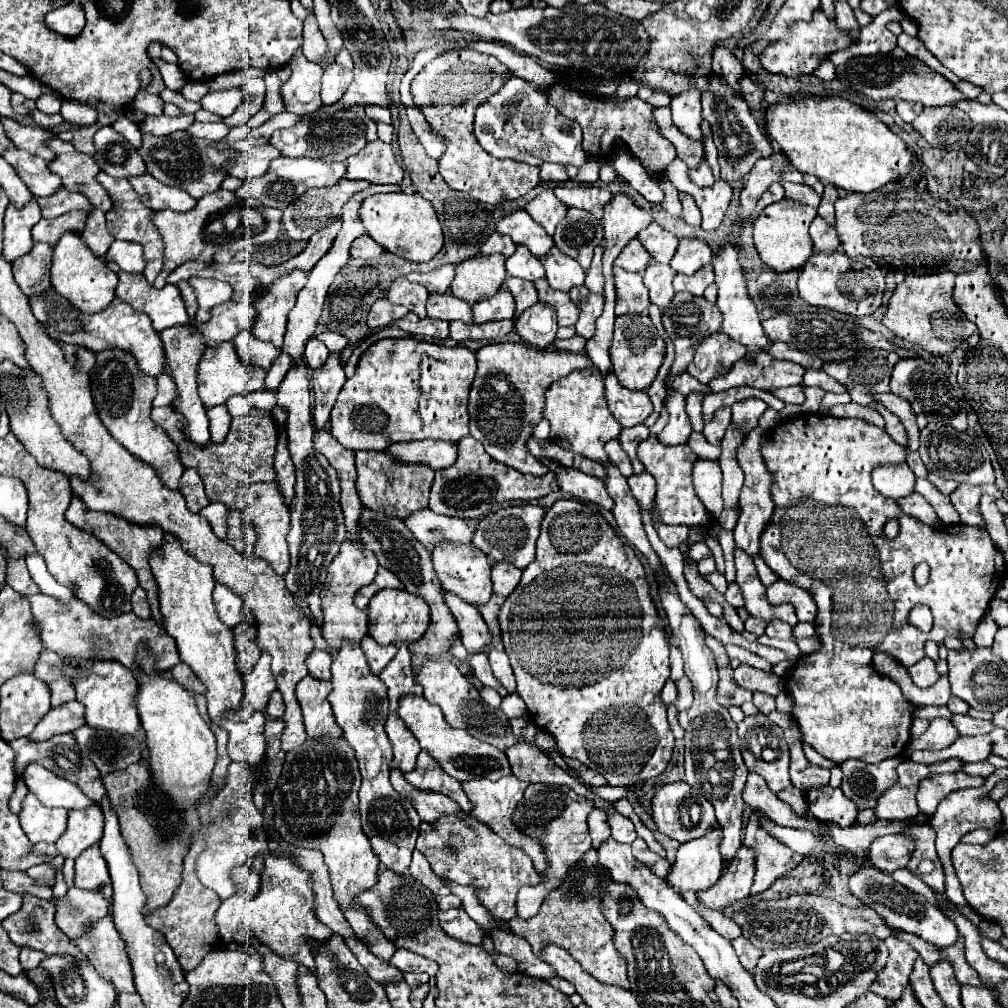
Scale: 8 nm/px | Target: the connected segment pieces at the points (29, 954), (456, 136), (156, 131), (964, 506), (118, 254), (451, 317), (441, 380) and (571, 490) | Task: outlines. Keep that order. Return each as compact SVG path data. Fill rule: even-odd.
M21 949L19 959L21 959L21 965L23 965L23 971L35 969L43 957L45 957L45 955L39 953L39 951L33 951L33 949Z
M449 51L429 61L411 83L411 97L417 109L425 115L431 131L443 137L447 149L439 159L439 173L451 189L469 193L473 199L489 205L499 205L503 199L513 201L527 195L539 183L539 167L515 161L495 159L485 153L473 135L473 115L477 103L497 91L513 77L495 57L475 51ZM461 67L461 87L457 87Z
M181 115L181 117L145 117L145 121L139 125L143 131L153 131L153 135L169 135L173 131L185 131L193 123L193 115Z
M959 485L957 491L951 495L951 503L957 509L963 525L985 529L985 521L979 511L979 497L985 493L987 493L987 485L981 485L981 487Z
M115 241L107 255L105 261L117 263L123 271L129 273L143 273L145 269L145 259L143 259L143 247L137 243L125 243L125 241Z
M431 293L427 299L427 315L433 319L445 319L445 321L463 321L473 323L471 305L457 299L453 293Z
M415 337L381 339L367 347L357 371L339 391L331 411L331 435L347 449L387 449L391 443L445 439L459 443L469 433L467 397L477 363L465 345L447 347Z
M559 467L555 471L555 479L557 479L557 485L561 487L561 491L565 491L573 497L579 497L583 501L593 501L605 509L613 507L613 501L609 499L607 491L603 487L603 481L595 479L593 475L585 475L573 467Z

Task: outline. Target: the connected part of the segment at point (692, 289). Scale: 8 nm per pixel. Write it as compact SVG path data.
M701 267L701 271L697 271L695 275L691 277L685 277L685 275L675 275L673 279L673 287L675 291L689 291L693 295L703 295L705 287L709 283L713 283L715 275L713 275L713 267Z

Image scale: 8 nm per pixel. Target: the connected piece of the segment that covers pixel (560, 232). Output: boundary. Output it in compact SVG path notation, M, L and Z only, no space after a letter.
M571 207L567 217L557 225L553 241L559 251L573 257L587 271L593 259L593 249L603 241L603 225L587 211Z

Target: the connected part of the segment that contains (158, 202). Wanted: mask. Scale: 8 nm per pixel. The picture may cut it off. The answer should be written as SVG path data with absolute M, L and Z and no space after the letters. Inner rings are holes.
M143 173L143 175L137 175L137 177L129 177L129 183L139 193L141 201L147 207L151 207L153 211L161 211L161 209L191 211L195 207L195 203L197 203L187 191L183 191L179 187L163 185L161 181L153 179L149 173Z

